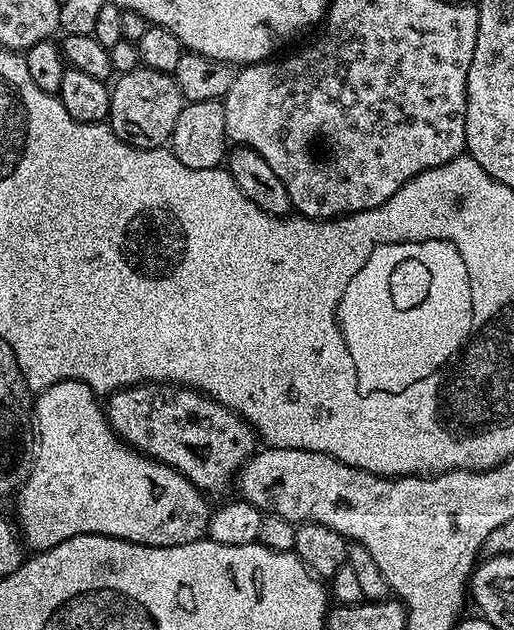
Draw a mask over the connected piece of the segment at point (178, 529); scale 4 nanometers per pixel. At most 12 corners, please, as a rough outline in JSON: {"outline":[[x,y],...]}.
{"outline":[[94,390],[35,396],[25,548],[176,547],[211,506],[126,444]]}

